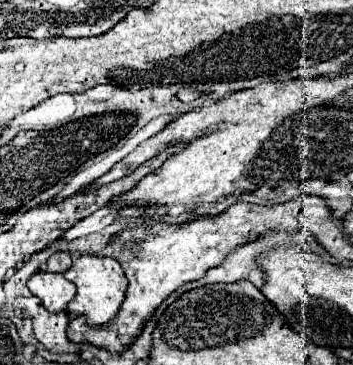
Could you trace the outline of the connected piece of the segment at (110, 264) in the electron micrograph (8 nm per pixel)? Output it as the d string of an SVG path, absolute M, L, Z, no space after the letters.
M79 255L73 261L73 267L65 273L65 279L77 285L77 295L69 303L69 311L75 315L83 315L89 325L105 325L111 321L125 297L127 279L121 271L121 265L113 257L99 257L99 255Z

